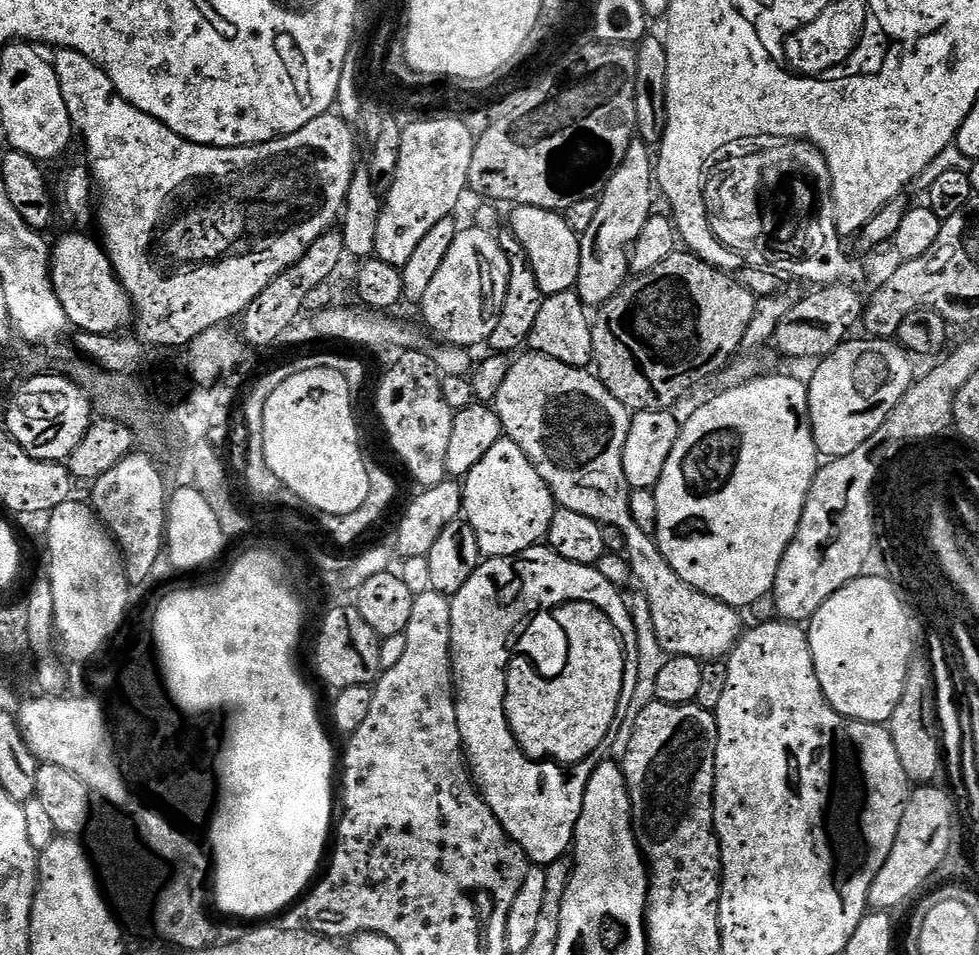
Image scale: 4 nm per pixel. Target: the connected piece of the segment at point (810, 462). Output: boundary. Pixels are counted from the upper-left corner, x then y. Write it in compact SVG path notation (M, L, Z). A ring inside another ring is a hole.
M761 374L756 377L755 380L746 382L742 386L734 386L733 388L725 388L717 391L717 396L712 396L708 401L705 402L701 408L696 408L688 416L688 421L685 419L680 425L680 433L678 438L674 442L674 450L670 450L670 458L666 458L666 466L662 470L662 478L656 483L655 494L656 494L656 505L658 506L658 518L656 519L656 531L654 537L656 544L659 546L662 554L666 558L666 562L674 568L675 574L682 578L683 582L689 584L690 587L696 588L704 595L708 595L712 599L720 600L723 604L728 604L730 607L737 610L744 610L747 604L756 604L760 599L767 597L772 591L774 586L774 578L778 574L778 566L782 562L782 554L786 554L786 550L790 546L790 542L794 538L794 534L798 530L798 522L802 518L802 510L806 506L806 498L810 494L810 486L814 482L818 471L818 453L816 451L816 443L812 437L812 425L808 423L808 386L807 383L802 379L795 380L792 376L767 376L767 374Z

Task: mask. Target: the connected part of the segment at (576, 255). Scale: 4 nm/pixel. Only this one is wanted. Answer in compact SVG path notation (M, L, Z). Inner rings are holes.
M517 204L511 209L511 235L524 247L524 259L532 267L534 278L545 296L575 289L580 265L580 236L561 213L542 210L538 206Z

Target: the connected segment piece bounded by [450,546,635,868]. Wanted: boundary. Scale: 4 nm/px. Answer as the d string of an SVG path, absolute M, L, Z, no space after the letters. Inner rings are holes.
M537 546L522 550L517 556L494 556L485 559L474 570L474 574L470 574L466 586L462 586L462 590L458 590L456 595L451 597L452 674L456 693L458 730L462 734L464 755L480 795L488 803L497 820L504 825L508 837L519 846L531 863L539 867L546 868L556 860L563 859L573 847L576 823L582 814L586 786L594 770L598 770L600 760L596 758L584 760L567 768L551 762L537 762L521 750L510 730L504 709L508 662L513 654L510 645L523 624L528 623L539 608L549 608L551 604L556 604L556 600L569 598L596 600L596 604L604 604L604 608L608 608L608 616L612 616L612 620L620 624L620 633L631 633L635 628L631 620L632 609L629 607L629 601L624 596L623 598L620 596L622 596L621 589L608 582L599 567L575 564L562 558L547 546Z

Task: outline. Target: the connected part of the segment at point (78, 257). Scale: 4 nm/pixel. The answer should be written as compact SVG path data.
M68 232L58 237L56 244L54 240L50 248L52 285L73 329L81 328L84 334L110 336L119 333L127 320L129 323L133 315L132 300L120 285L103 247L93 240L80 232Z

